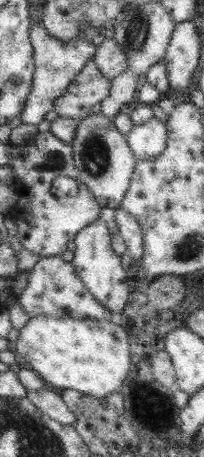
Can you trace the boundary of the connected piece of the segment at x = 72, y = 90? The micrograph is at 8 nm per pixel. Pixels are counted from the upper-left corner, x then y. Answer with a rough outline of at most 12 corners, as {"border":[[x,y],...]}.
{"border":[[91,59],[55,100],[59,117],[83,120],[111,92]]}

